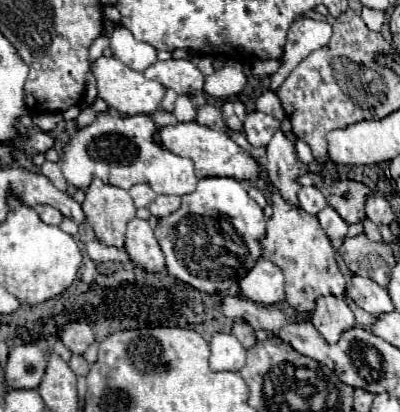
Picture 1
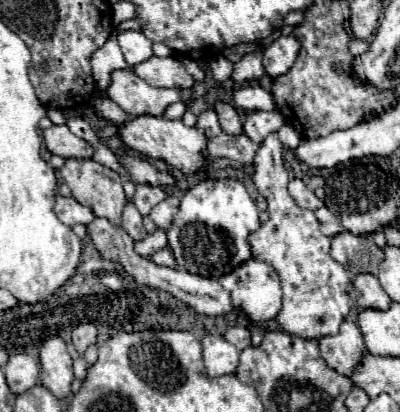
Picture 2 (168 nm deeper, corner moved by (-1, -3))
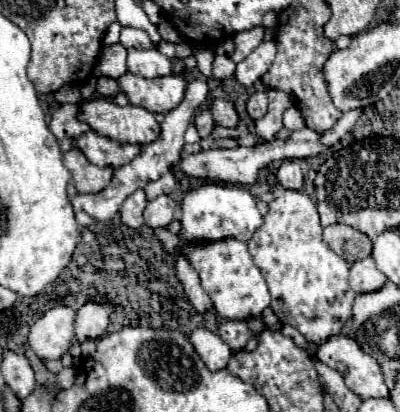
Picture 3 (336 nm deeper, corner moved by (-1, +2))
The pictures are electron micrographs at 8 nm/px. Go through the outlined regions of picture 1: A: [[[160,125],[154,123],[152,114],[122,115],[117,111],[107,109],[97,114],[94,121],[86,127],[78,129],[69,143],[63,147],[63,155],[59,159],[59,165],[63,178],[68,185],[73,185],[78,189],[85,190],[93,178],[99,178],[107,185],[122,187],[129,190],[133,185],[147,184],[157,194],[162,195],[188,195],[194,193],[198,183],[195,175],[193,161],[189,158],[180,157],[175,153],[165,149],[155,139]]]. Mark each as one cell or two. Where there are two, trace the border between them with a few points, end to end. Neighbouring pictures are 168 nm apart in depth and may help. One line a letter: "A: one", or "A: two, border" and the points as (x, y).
A: one

